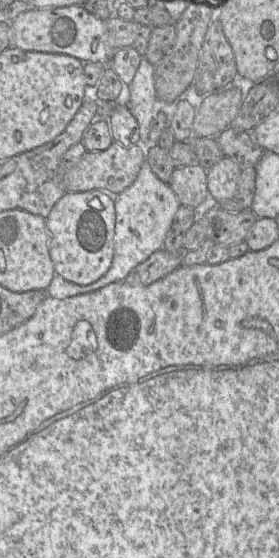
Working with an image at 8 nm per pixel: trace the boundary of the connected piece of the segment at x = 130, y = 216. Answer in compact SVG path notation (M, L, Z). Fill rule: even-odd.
M147 160L131 186L118 194L114 200L116 225L114 233L114 257L109 270L97 281L79 285L56 274L47 290L46 297L65 299L95 292L108 285L123 282L131 270L151 254L162 249L167 235L172 231L172 221L181 203L168 183L161 181L152 171Z

